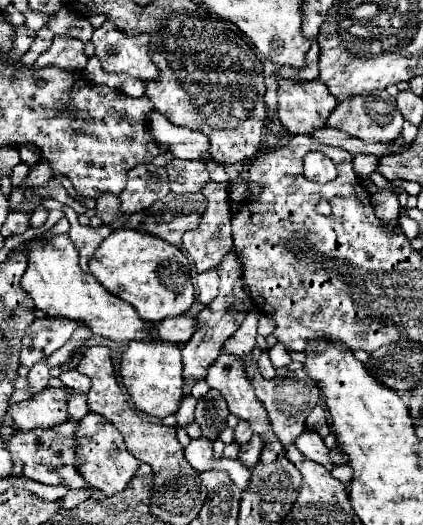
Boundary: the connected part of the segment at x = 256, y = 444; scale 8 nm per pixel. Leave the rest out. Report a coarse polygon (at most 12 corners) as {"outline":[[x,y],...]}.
{"outline":[[253,436],[245,446],[239,460],[249,468],[257,466],[261,446],[261,436]]}

